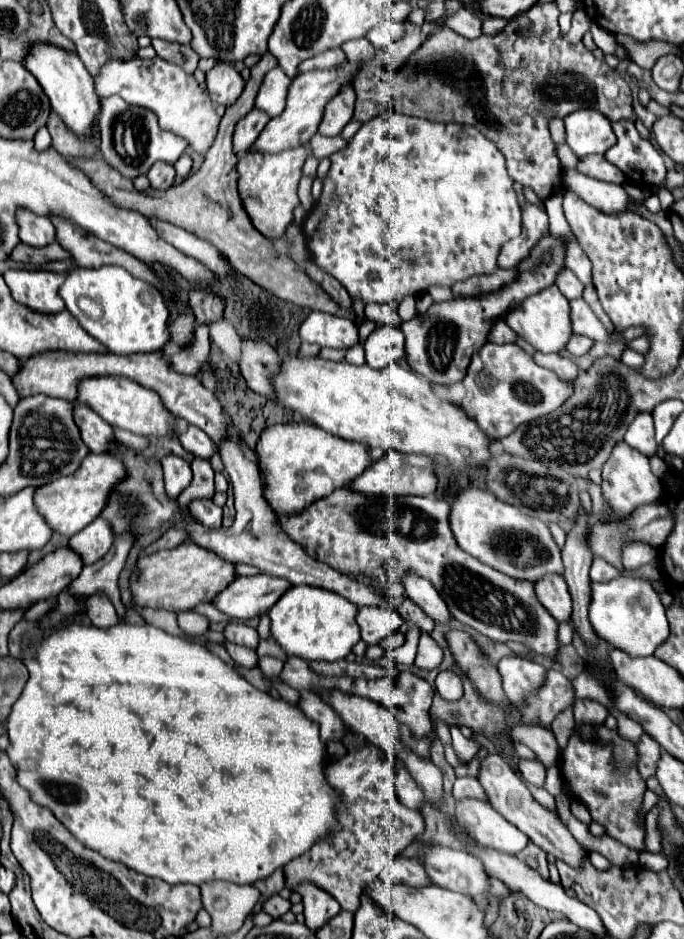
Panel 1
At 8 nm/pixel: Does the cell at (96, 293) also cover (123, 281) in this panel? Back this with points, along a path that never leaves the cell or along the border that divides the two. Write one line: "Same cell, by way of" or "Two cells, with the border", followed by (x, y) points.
Same cell, by way of (120, 276)

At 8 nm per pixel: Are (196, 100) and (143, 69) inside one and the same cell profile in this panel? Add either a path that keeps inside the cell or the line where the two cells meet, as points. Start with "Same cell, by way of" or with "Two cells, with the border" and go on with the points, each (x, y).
Same cell, by way of (154, 101)

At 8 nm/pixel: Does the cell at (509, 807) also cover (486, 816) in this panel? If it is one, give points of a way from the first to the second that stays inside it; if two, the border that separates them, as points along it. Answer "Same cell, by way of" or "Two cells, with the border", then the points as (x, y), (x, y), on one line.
Two cells, with the border (486, 799), (499, 814), (502, 814), (502, 817), (506, 818), (506, 821), (511, 822), (522, 833), (525, 833), (530, 841)

